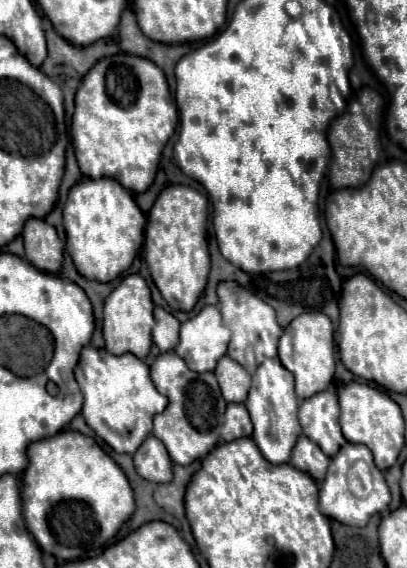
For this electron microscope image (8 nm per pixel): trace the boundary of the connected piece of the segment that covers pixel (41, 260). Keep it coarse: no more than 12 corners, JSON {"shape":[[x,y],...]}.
{"shape":[[45,220],[23,228],[25,259],[57,274],[63,242]]}

